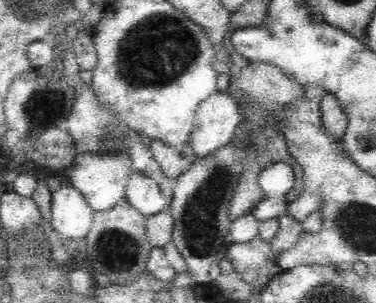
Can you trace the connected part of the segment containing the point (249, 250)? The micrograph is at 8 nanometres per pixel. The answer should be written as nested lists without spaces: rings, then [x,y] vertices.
[[[255,236],[247,243],[233,243],[229,246],[226,257],[231,260],[233,268],[239,274],[250,269],[270,266],[271,243]]]

